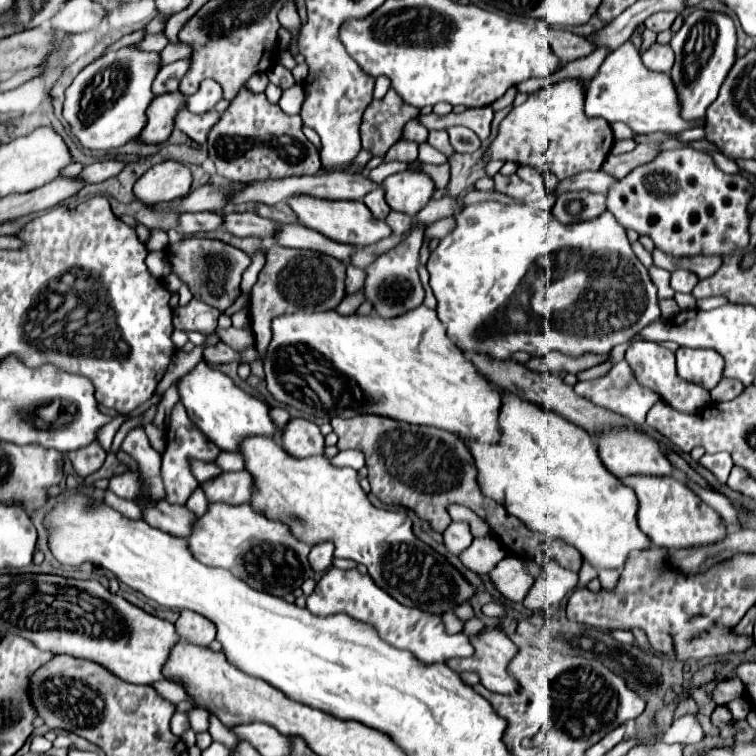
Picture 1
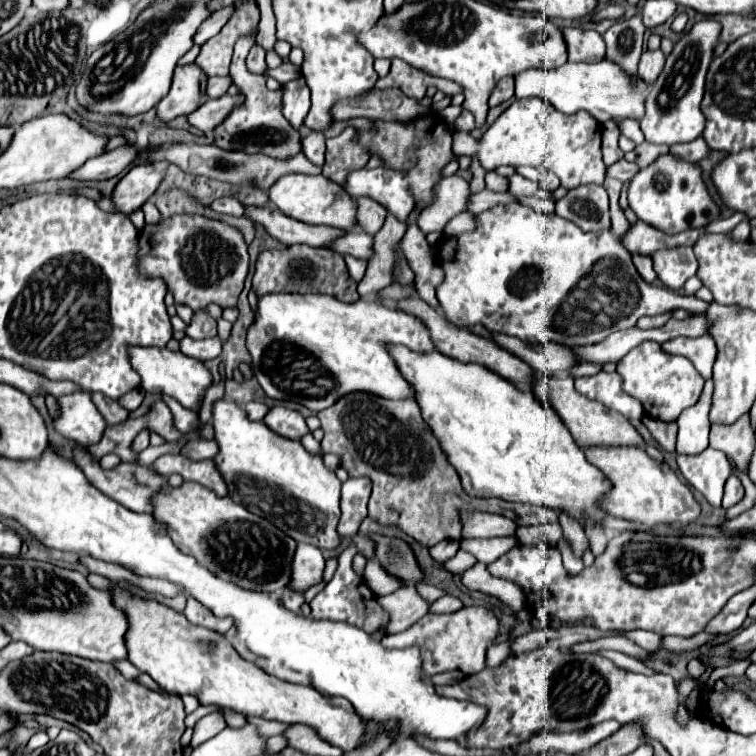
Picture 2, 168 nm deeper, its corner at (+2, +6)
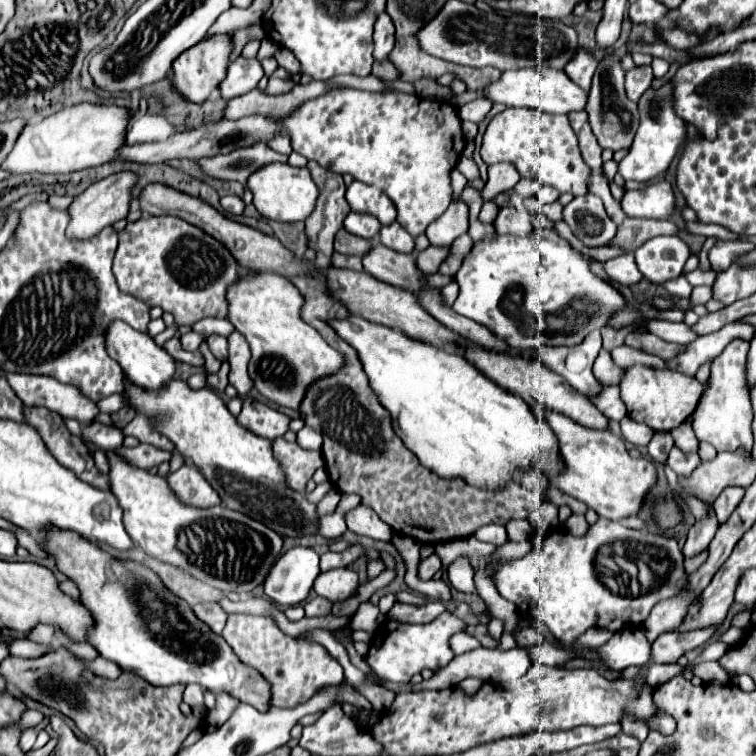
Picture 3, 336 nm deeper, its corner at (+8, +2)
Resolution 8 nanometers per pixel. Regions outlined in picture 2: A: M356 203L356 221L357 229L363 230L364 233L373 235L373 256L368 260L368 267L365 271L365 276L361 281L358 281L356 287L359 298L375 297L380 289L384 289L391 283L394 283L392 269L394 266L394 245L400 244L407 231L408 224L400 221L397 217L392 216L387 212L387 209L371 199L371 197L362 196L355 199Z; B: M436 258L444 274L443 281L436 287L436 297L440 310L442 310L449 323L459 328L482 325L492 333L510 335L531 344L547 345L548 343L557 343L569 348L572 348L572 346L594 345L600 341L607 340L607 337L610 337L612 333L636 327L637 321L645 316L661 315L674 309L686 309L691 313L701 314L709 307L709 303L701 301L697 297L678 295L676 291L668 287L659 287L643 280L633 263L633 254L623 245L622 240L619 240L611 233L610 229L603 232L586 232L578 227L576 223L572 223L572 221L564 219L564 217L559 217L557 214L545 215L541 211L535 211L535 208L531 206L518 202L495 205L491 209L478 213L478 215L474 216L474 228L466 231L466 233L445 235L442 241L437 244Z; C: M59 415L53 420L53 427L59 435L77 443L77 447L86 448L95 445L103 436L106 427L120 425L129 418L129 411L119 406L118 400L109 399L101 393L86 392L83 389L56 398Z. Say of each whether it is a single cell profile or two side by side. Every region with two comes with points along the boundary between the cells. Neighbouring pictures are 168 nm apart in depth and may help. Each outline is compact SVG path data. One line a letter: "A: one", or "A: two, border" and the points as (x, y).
A: two, border (388, 213), (378, 231), (373, 235)
B: one
C: two, border (90, 392), (90, 399), (107, 426)

